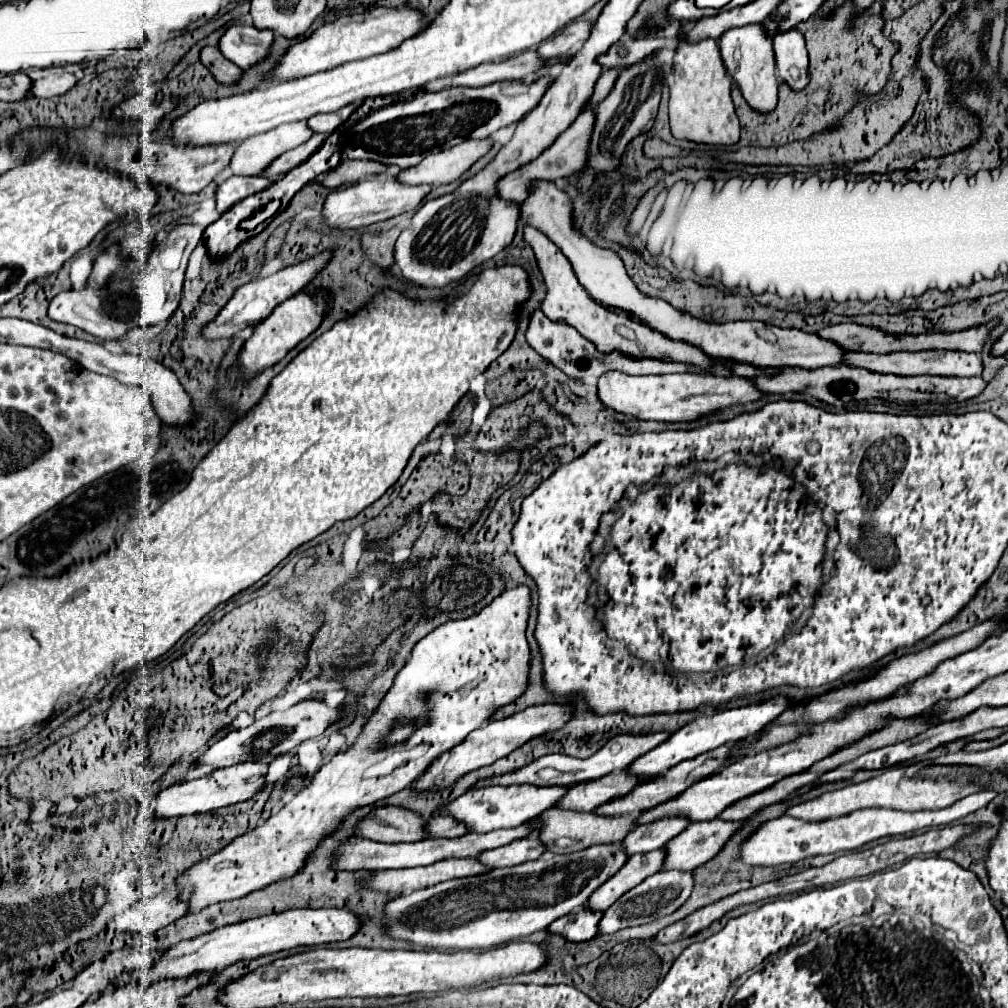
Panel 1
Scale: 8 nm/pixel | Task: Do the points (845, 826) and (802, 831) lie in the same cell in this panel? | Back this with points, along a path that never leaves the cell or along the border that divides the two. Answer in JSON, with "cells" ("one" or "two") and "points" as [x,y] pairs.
{"cells":"one","points":[[824,831]]}

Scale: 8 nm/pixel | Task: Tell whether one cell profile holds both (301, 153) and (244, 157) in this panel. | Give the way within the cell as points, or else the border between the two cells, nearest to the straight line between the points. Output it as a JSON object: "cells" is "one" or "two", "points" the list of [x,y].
{"cells":"two","points":[[264,175],[264,171],[270,166],[270,163],[273,163],[273,160],[281,157],[281,154],[304,144],[316,133]]}

